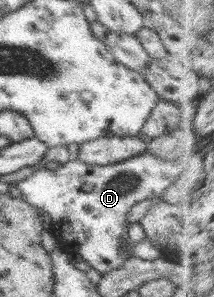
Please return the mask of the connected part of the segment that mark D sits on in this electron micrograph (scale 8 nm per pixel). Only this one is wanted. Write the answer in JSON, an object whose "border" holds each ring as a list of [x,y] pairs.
{"border":[[[148,152],[111,165],[89,165],[69,160],[57,169],[42,166],[16,186],[26,203],[51,217],[50,230],[59,240],[58,247],[73,257],[81,255],[83,261],[105,275],[123,265],[131,256],[120,250],[122,241],[129,239],[129,210],[143,200],[161,197],[164,190],[181,175],[176,164]]]}

